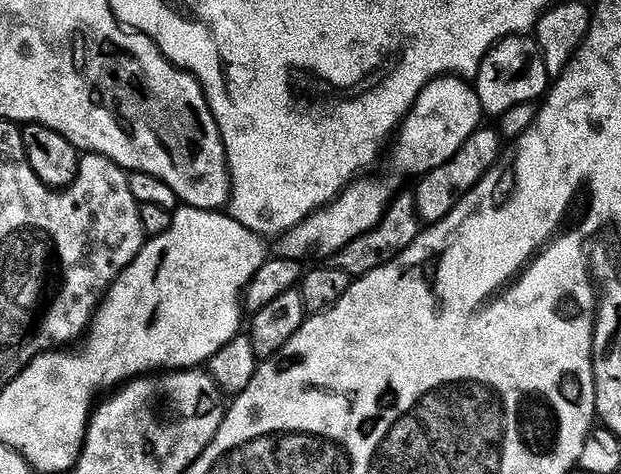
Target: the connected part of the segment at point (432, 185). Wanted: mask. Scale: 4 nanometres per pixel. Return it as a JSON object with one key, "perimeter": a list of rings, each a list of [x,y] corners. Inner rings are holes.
{"perimeter":[[[487,127],[477,129],[465,142],[465,146],[461,146],[461,150],[449,158],[449,162],[422,173],[418,181],[420,184],[414,185],[417,214],[424,225],[430,226],[444,220],[457,206],[460,198],[469,194],[469,190],[473,190],[473,186],[477,186],[477,182],[481,182],[481,178],[485,178],[487,171],[498,162],[505,144],[494,127]]]}

